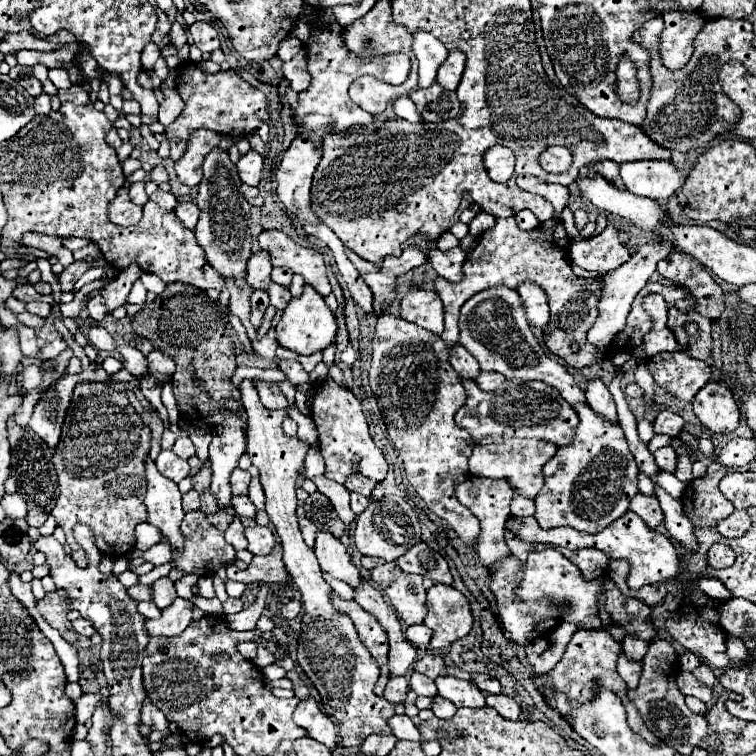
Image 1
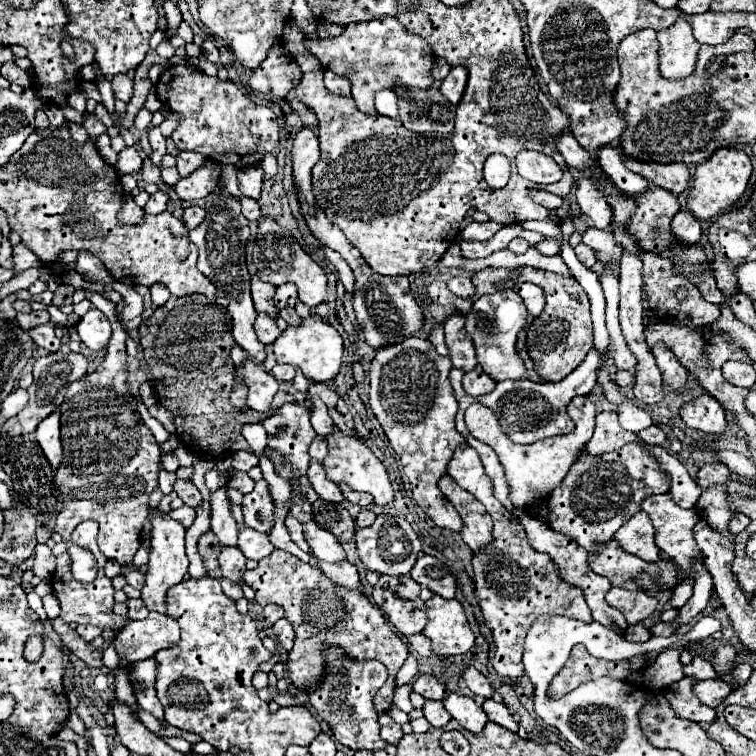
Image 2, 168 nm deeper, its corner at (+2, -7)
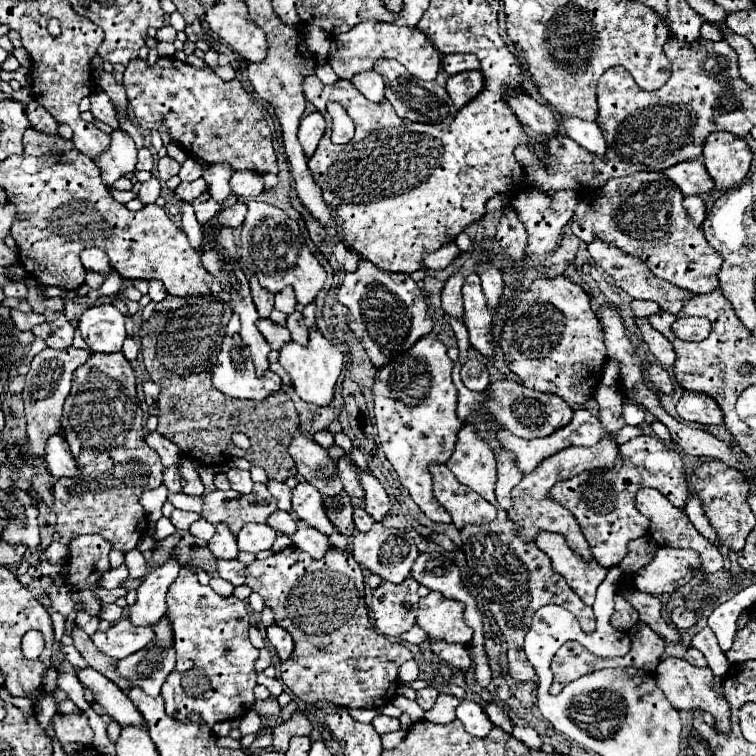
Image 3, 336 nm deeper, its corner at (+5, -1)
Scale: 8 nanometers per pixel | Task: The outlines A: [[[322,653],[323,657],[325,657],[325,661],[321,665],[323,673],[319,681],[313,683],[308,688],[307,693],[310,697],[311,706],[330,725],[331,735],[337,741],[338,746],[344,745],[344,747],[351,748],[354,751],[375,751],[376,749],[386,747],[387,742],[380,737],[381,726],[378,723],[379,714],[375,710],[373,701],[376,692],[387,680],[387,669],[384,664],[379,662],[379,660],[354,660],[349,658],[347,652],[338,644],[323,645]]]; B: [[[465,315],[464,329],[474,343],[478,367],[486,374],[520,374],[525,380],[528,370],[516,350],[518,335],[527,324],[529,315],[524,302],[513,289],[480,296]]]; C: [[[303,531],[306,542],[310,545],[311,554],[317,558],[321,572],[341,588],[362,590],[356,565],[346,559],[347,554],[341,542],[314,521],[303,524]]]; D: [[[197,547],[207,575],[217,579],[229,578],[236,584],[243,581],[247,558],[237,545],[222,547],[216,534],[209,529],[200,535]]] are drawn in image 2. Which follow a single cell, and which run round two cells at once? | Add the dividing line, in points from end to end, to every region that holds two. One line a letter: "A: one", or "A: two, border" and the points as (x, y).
A: one
B: one
C: two, border (345, 559), (336, 563), (318, 561)
D: two, border (223, 547), (217, 555), (221, 576)

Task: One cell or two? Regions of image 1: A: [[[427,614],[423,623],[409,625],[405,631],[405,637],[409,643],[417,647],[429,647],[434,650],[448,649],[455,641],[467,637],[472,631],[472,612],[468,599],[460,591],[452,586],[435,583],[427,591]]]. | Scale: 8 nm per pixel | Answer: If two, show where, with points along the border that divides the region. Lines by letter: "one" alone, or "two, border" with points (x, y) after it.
A: two, border (422, 623), (432, 632), (428, 643), (429, 646)

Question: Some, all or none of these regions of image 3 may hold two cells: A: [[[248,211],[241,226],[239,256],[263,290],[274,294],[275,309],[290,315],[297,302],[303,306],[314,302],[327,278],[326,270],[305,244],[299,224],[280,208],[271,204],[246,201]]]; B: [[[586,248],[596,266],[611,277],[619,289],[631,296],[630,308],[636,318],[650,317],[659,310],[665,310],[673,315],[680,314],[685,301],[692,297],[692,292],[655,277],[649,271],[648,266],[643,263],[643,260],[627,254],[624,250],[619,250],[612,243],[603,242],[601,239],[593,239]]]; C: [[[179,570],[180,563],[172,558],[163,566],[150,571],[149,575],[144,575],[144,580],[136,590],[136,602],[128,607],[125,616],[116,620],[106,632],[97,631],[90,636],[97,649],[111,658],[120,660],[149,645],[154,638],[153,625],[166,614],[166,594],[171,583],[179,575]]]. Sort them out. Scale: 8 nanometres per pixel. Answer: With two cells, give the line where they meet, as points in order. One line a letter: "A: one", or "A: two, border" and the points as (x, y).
A: two, border (274, 295), (284, 287), (289, 286), (293, 290), (297, 301)
B: two, border (632, 299), (652, 300), (660, 309)
C: two, border (125, 615), (134, 625), (149, 625), (151, 627)

